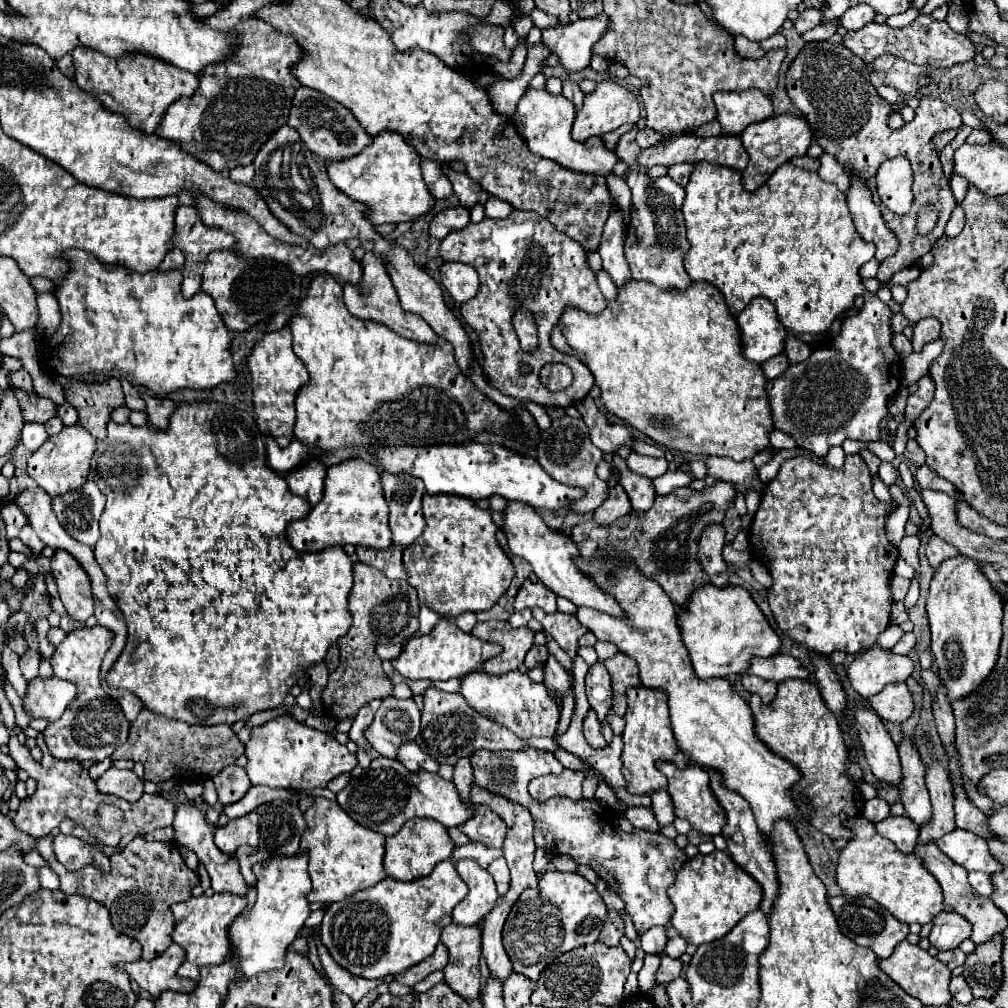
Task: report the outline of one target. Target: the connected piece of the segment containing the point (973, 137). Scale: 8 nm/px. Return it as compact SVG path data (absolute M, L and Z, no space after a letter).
M973 129L971 135L967 137L967 143L971 143L971 145L983 145L989 139L991 139L991 133L987 129Z

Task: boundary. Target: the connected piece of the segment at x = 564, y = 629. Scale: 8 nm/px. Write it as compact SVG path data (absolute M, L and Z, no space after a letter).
M533 607L533 617L543 625L545 633L549 633L557 643L559 647L573 659L577 655L577 641L581 635L587 633L587 629L579 623L579 619L575 615L569 615L569 613L543 613L543 609L539 607Z

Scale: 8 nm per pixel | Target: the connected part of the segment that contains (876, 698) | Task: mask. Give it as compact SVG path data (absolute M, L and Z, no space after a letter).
M891 683L881 693L873 695L869 701L881 719L893 721L893 723L907 721L915 707L913 695L909 693L905 683Z

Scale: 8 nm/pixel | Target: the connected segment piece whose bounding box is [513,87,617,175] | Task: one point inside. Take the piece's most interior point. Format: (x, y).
(545, 120)

